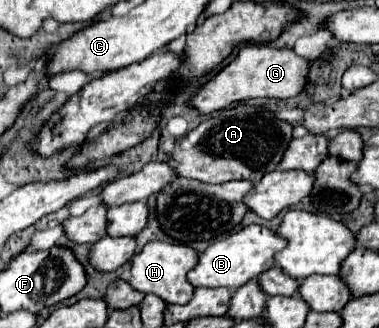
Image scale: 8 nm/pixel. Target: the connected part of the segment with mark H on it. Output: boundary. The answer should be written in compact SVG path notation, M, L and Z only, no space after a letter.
M151 241L139 253L133 255L131 261L131 277L129 285L141 293L153 293L161 297L165 303L185 305L193 297L193 287L187 283L187 273L195 267L199 253L181 243L169 241Z

